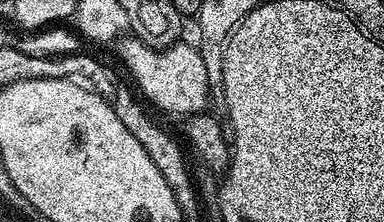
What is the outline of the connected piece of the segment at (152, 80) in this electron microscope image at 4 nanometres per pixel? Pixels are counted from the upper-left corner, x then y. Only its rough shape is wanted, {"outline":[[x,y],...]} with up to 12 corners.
{"outline":[[136,35],[115,48],[141,93],[165,113],[210,104],[196,44],[153,49]]}

